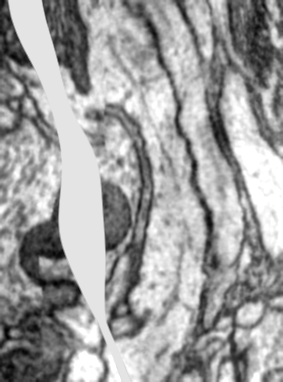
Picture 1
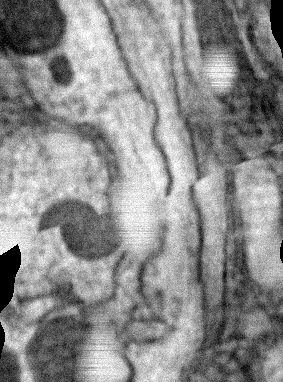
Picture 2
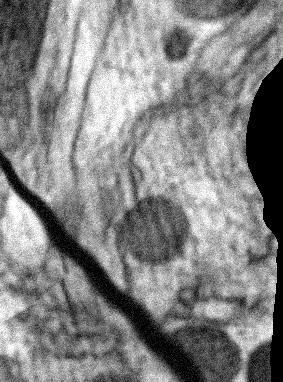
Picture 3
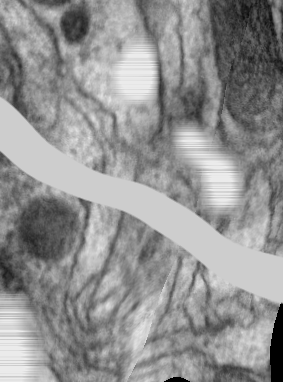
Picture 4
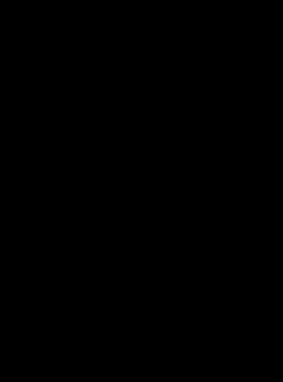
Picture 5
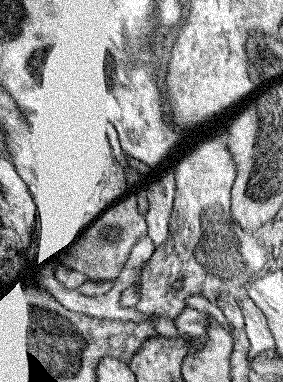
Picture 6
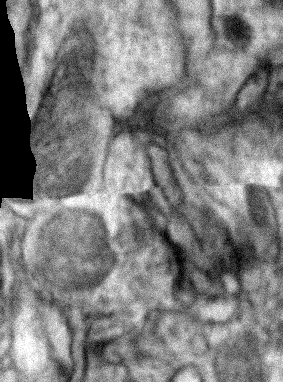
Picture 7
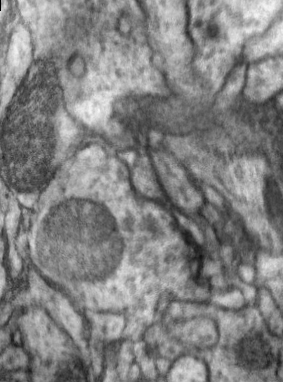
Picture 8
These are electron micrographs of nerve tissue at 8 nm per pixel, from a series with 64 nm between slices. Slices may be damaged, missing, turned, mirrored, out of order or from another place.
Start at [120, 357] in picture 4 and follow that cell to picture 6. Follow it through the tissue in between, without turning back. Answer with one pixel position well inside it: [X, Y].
[207, 368]

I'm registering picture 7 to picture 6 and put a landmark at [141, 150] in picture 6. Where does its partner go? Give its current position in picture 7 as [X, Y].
[209, 107]

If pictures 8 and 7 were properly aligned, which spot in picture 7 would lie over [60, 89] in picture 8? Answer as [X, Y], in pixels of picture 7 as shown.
[86, 85]

